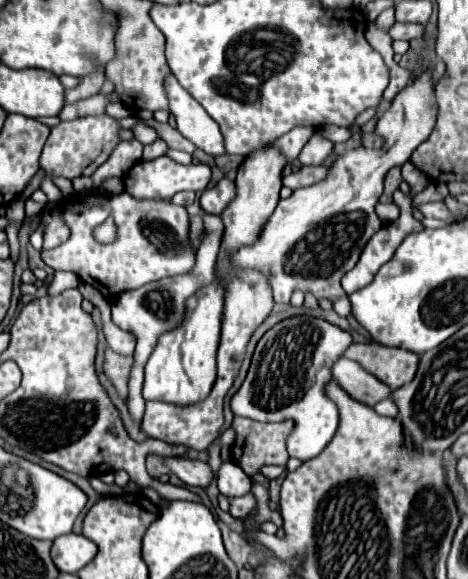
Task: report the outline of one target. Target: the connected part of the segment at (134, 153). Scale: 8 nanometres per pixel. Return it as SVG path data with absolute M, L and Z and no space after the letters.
M138 140L120 142L120 144L116 146L116 150L110 154L110 158L92 174L94 188L98 188L104 178L110 178L110 176L122 178L122 176L126 176L126 172L128 172L136 162L140 162L140 158L142 158L142 144L140 144Z

